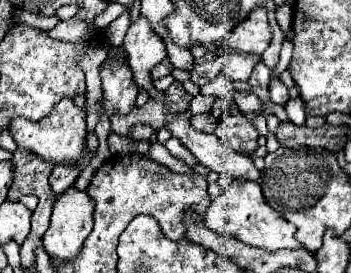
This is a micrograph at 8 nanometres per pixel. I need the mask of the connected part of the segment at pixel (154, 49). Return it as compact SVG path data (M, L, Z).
M141 17L137 23L133 23L129 27L123 47L127 51L129 67L133 71L137 87L141 91L145 91L149 95L149 99L163 101L165 93L153 87L151 69L161 59L165 59L165 43L161 41L161 37L157 37L153 33L153 29L149 29L149 23L145 21L145 17Z

